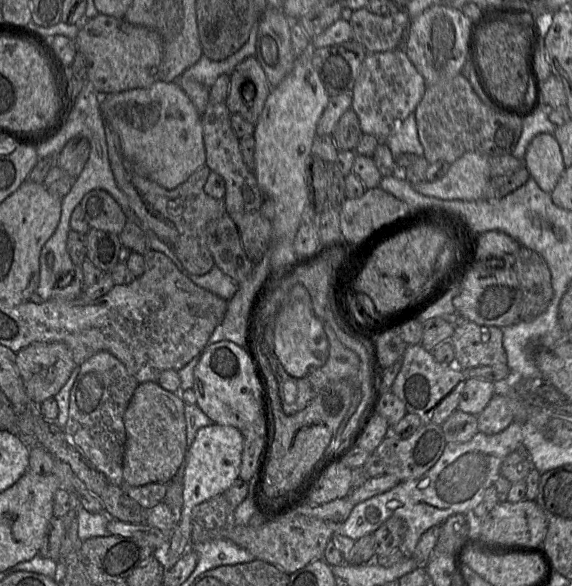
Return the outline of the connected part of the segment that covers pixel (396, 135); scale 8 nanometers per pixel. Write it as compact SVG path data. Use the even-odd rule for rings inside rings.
M411 113L383 142L390 148L395 161L396 157L403 153L423 156L424 149L418 137L415 113Z

